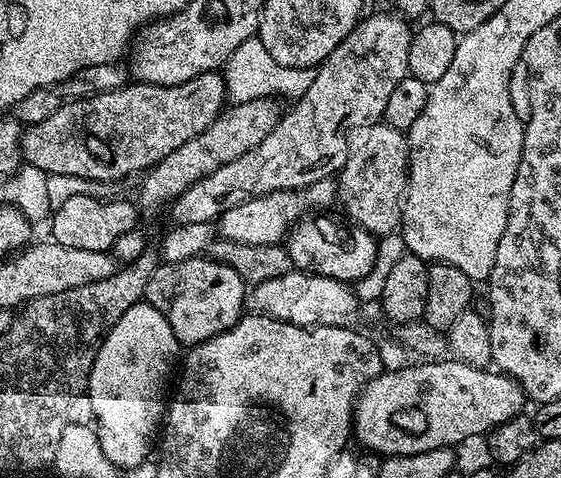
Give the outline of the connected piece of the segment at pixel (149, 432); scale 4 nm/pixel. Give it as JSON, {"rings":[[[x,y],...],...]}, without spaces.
{"rings":[[[146,300],[133,304],[133,308],[113,324],[99,345],[86,392],[86,397],[91,398],[91,410],[95,413],[93,425],[105,456],[112,460],[152,457],[153,443],[165,417],[165,399],[169,394],[167,381],[180,358],[181,344],[177,336],[173,336],[169,320]]]}

